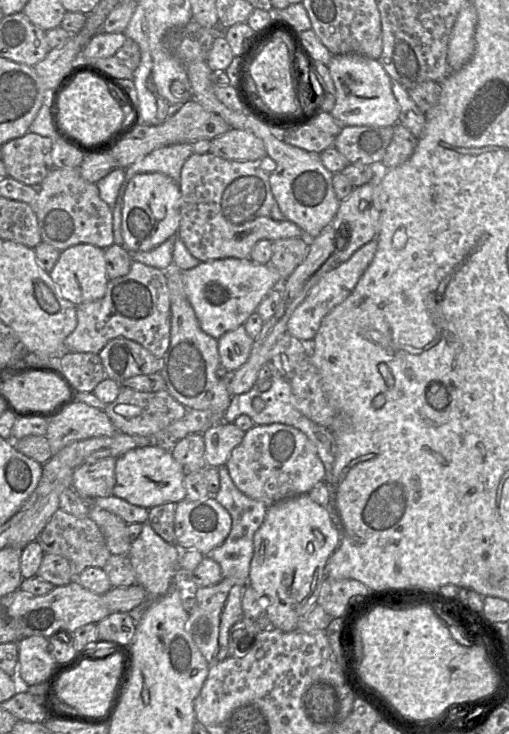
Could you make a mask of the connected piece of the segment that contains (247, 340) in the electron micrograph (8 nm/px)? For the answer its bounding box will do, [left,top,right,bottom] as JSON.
[217,325,254,372]

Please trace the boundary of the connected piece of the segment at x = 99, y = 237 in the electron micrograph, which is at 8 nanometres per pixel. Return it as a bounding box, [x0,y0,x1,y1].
[29,168,114,251]

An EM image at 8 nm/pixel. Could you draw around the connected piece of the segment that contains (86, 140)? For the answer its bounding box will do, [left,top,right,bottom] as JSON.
[59,73,125,146]

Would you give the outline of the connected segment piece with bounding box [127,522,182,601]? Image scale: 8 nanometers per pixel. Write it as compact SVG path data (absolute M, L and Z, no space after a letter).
M146 522L139 536L131 542L128 558L134 568L136 583L157 601L175 581L180 570L181 550L163 540Z

